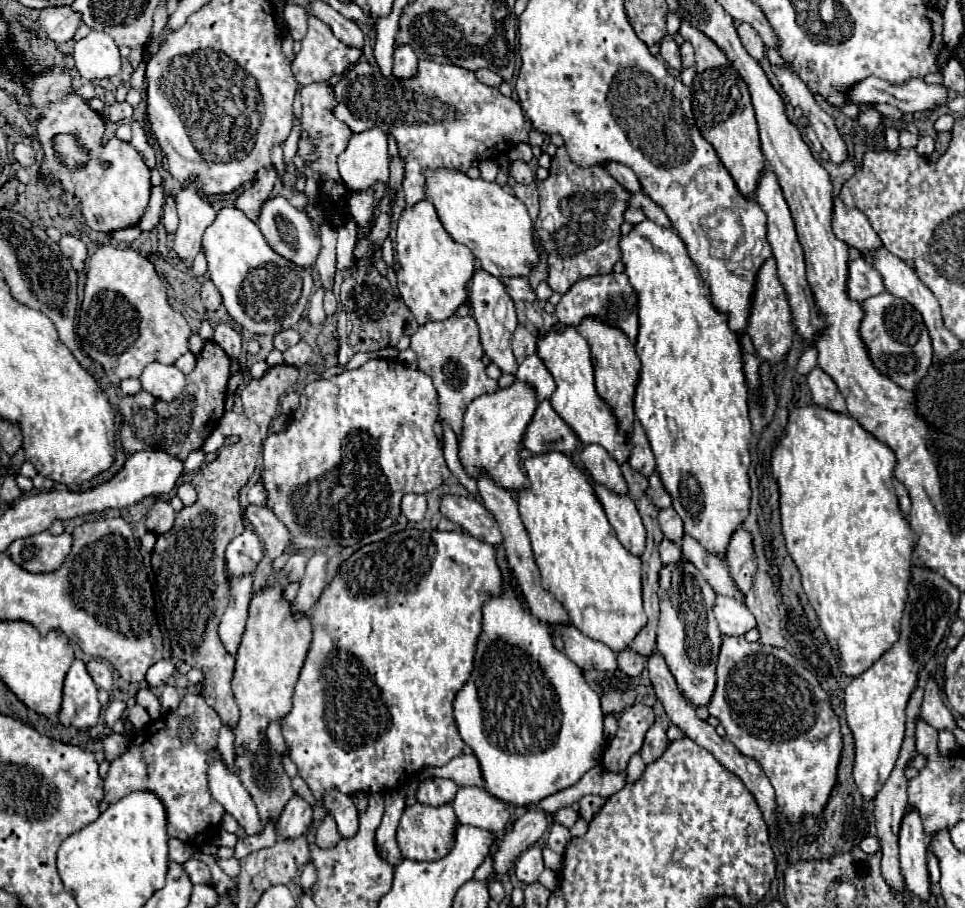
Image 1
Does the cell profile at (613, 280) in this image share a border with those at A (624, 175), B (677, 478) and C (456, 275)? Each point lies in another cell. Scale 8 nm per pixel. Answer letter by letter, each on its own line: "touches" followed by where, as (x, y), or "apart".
A: apart
B: touches (635, 304)
C: apart

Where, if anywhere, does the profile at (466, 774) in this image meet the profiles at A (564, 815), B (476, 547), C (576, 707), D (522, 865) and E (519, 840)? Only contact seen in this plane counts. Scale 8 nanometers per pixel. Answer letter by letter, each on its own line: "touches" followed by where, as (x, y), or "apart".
A: apart
B: touches (443, 765)
C: touches (479, 768)
D: apart
E: apart

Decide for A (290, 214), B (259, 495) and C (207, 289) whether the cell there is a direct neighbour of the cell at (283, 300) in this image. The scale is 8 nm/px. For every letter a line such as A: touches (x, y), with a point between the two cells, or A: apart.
A: touches (279, 253)
B: apart
C: touches (216, 287)

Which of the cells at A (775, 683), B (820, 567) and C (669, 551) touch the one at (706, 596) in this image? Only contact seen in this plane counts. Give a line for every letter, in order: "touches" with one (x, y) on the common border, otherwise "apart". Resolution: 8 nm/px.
A: touches (715, 670)
B: apart
C: touches (674, 564)

